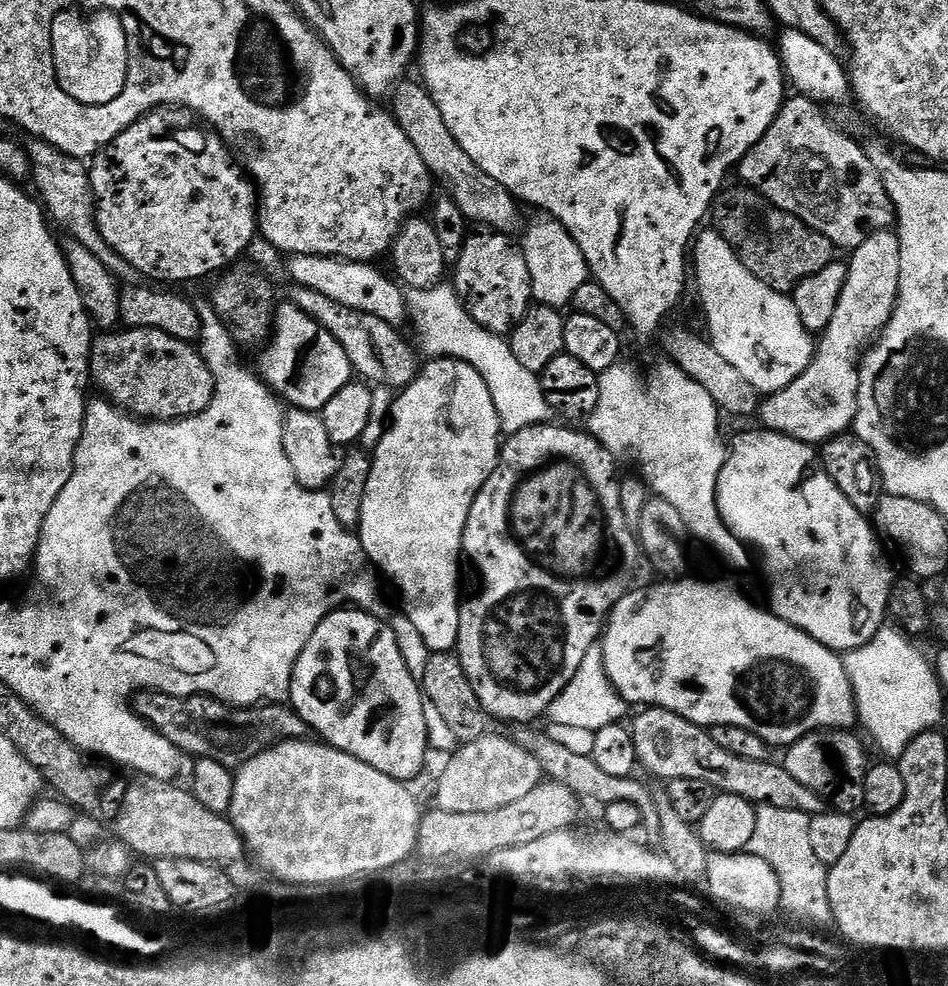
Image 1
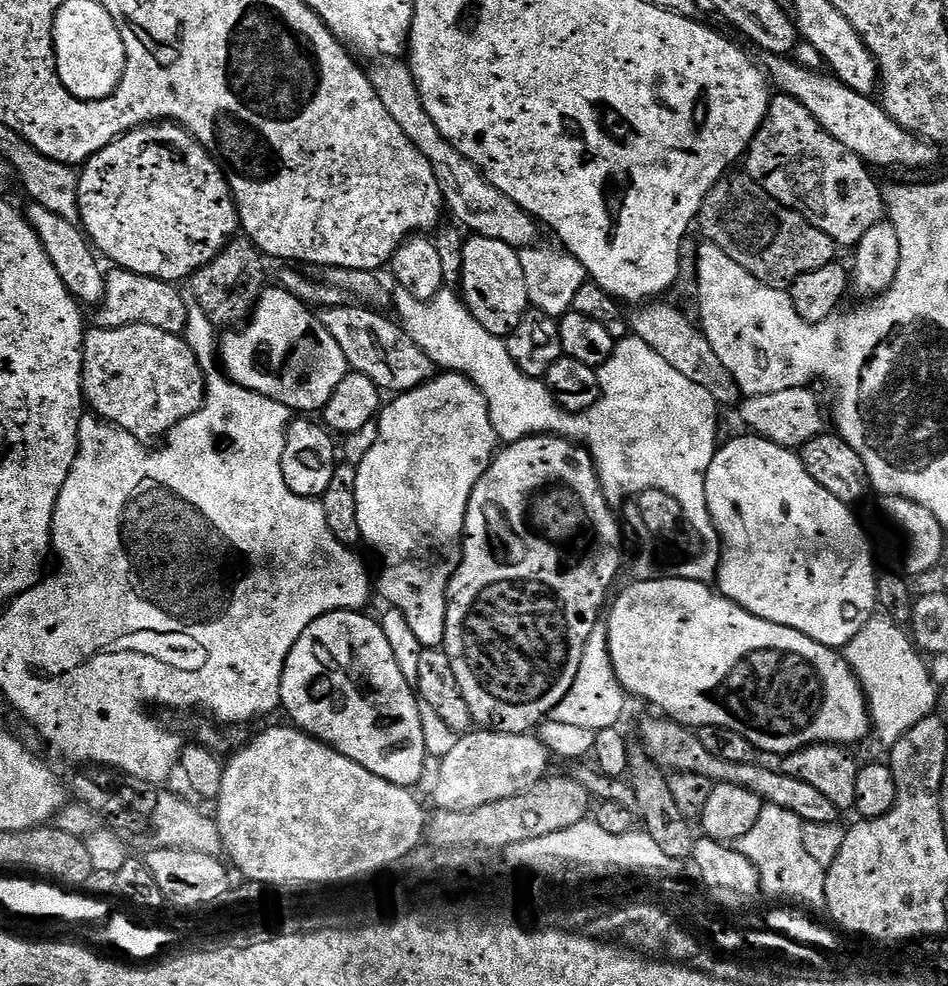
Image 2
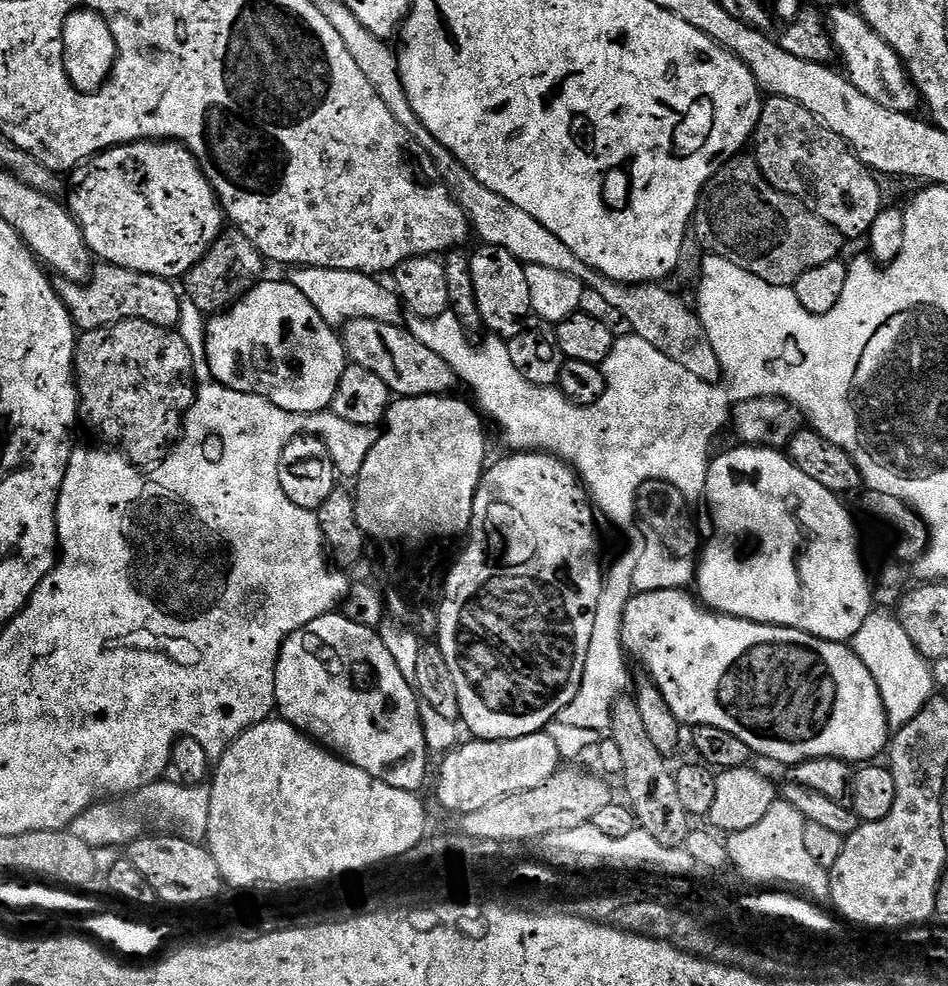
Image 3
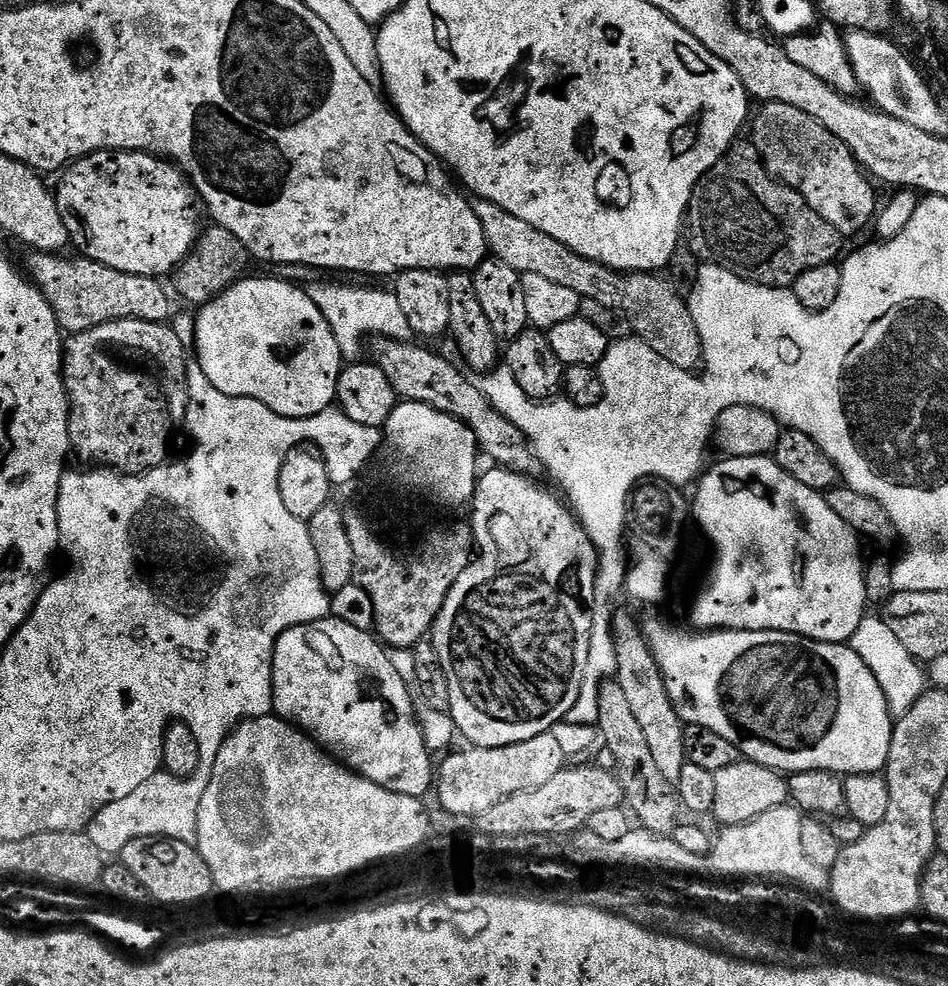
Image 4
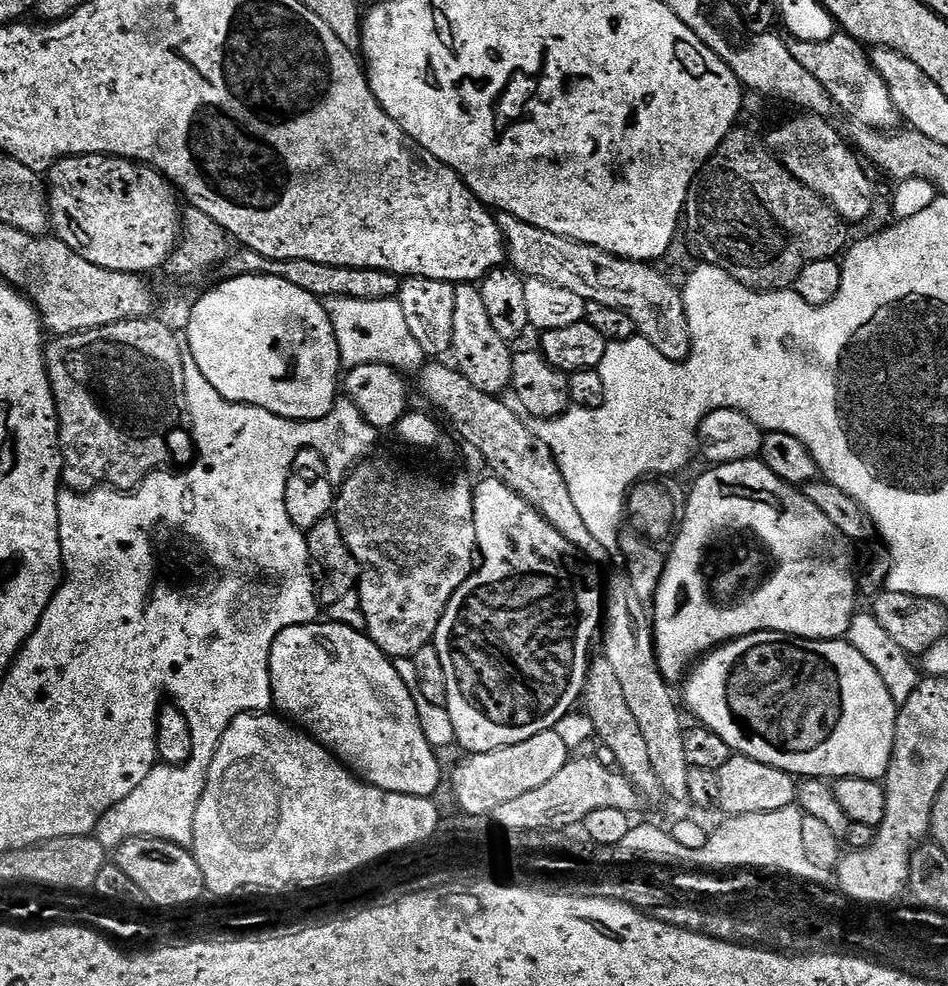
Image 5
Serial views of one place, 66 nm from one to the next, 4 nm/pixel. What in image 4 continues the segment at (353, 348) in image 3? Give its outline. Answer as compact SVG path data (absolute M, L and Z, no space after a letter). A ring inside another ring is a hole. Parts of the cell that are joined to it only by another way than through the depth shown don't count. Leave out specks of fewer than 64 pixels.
M378 336L370 344L371 363L379 366L390 378L401 401L413 400L426 406L434 406L461 420L474 434L477 445L488 456L493 456L501 468L511 468L513 472L535 473L538 468L536 453L532 445L514 422L510 422L482 394L479 383L471 375L463 376L450 361L428 348L419 348L416 342L390 340ZM372 352L372 356L371 356ZM471 378L473 380L471 380Z

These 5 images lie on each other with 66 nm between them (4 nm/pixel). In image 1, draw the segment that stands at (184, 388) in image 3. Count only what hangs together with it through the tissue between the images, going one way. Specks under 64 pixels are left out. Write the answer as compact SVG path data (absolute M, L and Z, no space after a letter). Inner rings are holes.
M125 327L121 330L108 330L90 344L90 376L101 388L103 395L117 408L127 410L131 415L145 421L184 420L187 416L197 416L210 406L216 393L216 379L208 363L200 355L199 347L187 340L179 340L162 330Z

